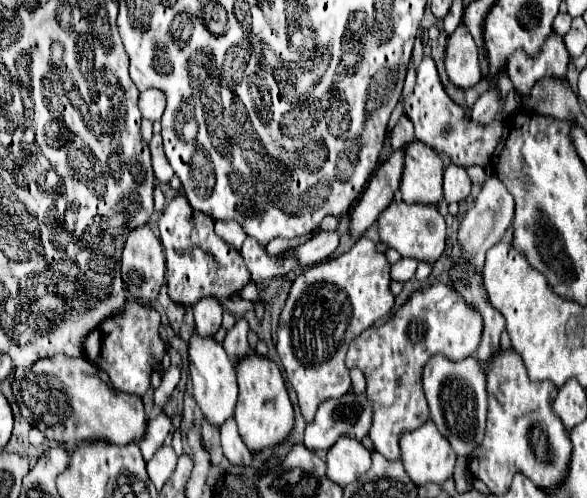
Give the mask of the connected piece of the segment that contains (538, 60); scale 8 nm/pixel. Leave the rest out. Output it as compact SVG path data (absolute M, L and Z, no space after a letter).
M552 30L540 52L536 52L534 56L528 56L526 52L514 52L508 62L508 74L514 84L514 90L524 98L540 80L564 80L568 62L570 54L562 38Z

